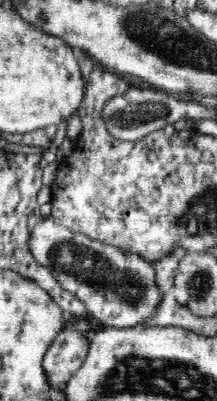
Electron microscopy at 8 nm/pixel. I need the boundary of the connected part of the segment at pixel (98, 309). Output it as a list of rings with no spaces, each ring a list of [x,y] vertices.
[[[51,217],[42,219],[33,227],[31,234],[31,251],[36,263],[52,271],[62,288],[80,299],[85,304],[89,317],[95,317],[103,326],[117,327],[119,330],[141,326],[159,309],[163,295],[156,279],[156,268],[152,261],[146,260],[139,252],[91,239],[88,235],[63,227]]]

